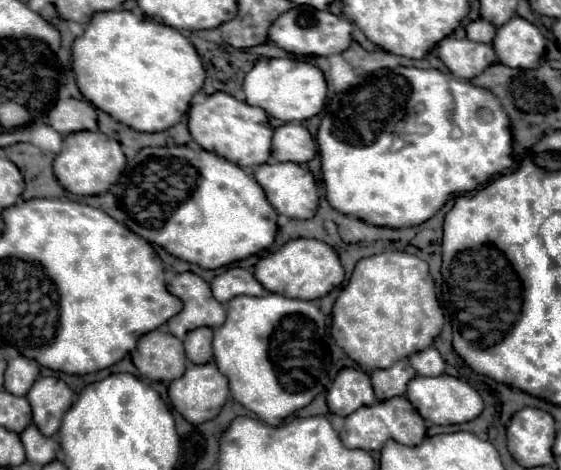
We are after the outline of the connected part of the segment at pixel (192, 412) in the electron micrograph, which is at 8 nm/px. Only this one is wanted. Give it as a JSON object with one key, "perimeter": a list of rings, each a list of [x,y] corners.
{"perimeter":[[[213,362],[203,364],[203,366],[191,366],[191,368],[187,368],[185,374],[181,378],[173,380],[171,386],[169,386],[171,404],[191,424],[203,424],[207,420],[213,420],[221,412],[227,396],[229,396],[227,378],[217,370],[217,366]]]}

